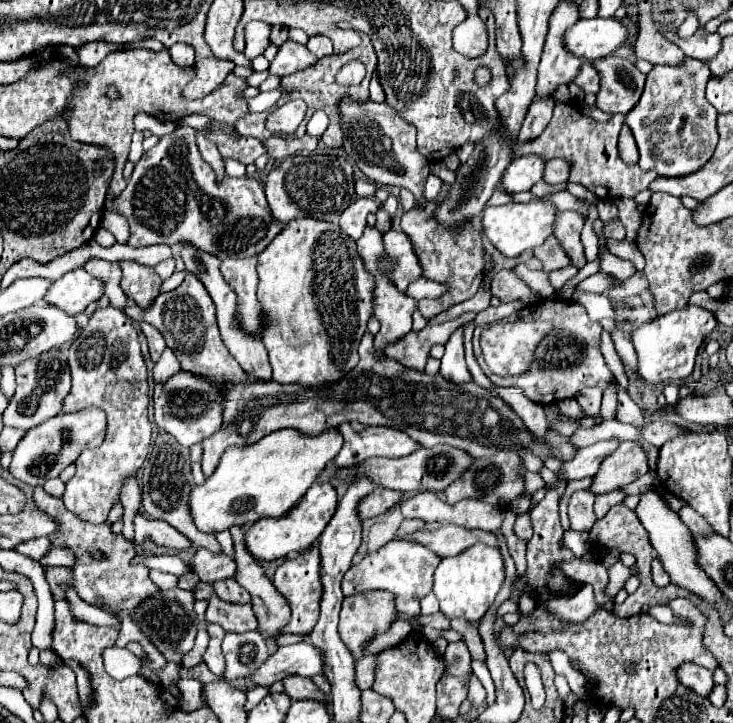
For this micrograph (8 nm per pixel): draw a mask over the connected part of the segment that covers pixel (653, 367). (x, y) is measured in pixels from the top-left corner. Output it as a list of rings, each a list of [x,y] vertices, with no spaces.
[[[686,306],[684,310],[674,310],[662,316],[656,316],[654,320],[642,324],[632,332],[632,344],[638,356],[638,368],[636,374],[646,384],[670,384],[670,382],[682,382],[692,374],[694,358],[704,342],[704,338],[716,328],[716,318],[698,306]]]

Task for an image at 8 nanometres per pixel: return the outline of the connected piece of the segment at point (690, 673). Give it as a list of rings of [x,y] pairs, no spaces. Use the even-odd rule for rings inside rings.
[[[696,664],[680,666],[680,682],[684,682],[684,686],[692,688],[696,694],[700,694],[704,698],[716,686],[714,680],[712,680],[712,670],[706,670],[706,668],[696,666]]]

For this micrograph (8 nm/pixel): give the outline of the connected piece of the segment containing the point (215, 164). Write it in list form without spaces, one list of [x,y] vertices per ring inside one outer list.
[[[196,134],[196,142],[198,142],[198,150],[200,150],[200,154],[202,154],[202,158],[214,168],[214,172],[216,172],[216,177],[218,182],[222,181],[222,178],[226,176],[226,172],[224,172],[224,164],[222,164],[222,156],[220,156],[220,152],[218,152],[218,148],[216,148],[216,144],[210,140],[210,138],[206,138],[204,134]]]

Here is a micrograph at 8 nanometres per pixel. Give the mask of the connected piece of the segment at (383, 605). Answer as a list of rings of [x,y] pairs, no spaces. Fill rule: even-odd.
[[[370,590],[346,596],[340,612],[340,638],[352,656],[362,658],[362,650],[376,634],[386,632],[396,618],[394,598],[386,590]]]

